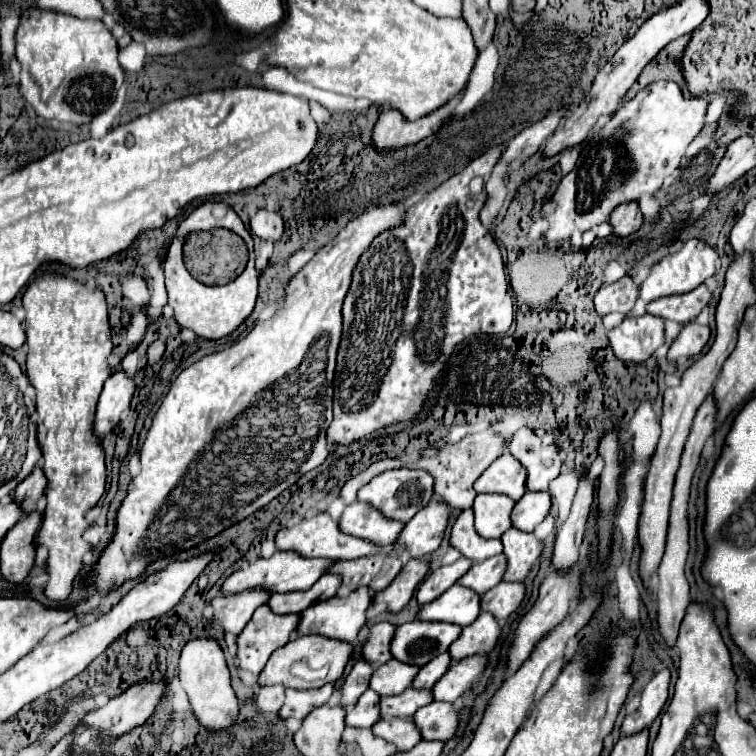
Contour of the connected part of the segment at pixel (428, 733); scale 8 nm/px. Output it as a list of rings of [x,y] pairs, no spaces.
[[[434,701],[412,717],[414,725],[418,725],[418,731],[422,733],[422,739],[426,741],[446,741],[454,735],[458,727],[458,711],[452,707],[452,703],[440,703]]]

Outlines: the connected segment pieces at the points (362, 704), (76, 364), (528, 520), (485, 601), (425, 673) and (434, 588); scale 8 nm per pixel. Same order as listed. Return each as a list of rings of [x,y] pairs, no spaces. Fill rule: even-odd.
[[[372,689],[366,691],[356,703],[356,709],[346,715],[346,725],[356,727],[356,729],[370,729],[378,719],[380,719],[380,709],[378,709],[380,695],[374,693]]]
[[[52,273],[38,277],[28,285],[22,305],[26,309],[26,343],[30,347],[26,371],[30,383],[36,387],[36,437],[44,465],[36,465],[16,487],[14,501],[22,501],[26,505],[24,515],[30,515],[38,511],[38,501],[46,491],[48,503],[34,539],[36,547],[46,545],[50,549],[44,595],[50,601],[68,601],[74,581],[84,567],[82,557],[92,551],[92,545],[82,539],[82,533],[90,527],[86,513],[106,491],[104,447],[102,439],[94,433],[94,415],[102,385],[110,377],[106,359],[112,351],[112,333],[104,293],[100,289],[90,291],[68,277]]]
[[[526,491],[512,509],[512,527],[530,533],[538,523],[544,521],[544,517],[548,515],[548,509],[550,509],[548,493]]]
[[[498,583],[480,597],[480,609],[492,613],[496,619],[506,619],[514,613],[524,597],[522,583]]]
[[[442,653],[438,657],[434,657],[432,661],[428,661],[420,673],[414,677],[412,681],[412,687],[416,689],[432,689],[434,683],[446,673],[446,669],[450,667],[450,655],[448,653]]]
[[[460,557],[456,563],[444,565],[444,567],[432,571],[430,575],[426,575],[426,577],[422,579],[422,583],[418,585],[418,589],[416,589],[416,599],[418,599],[418,603],[424,605],[424,603],[430,603],[430,601],[434,601],[436,597],[440,597],[448,587],[454,585],[454,581],[456,581],[458,577],[462,577],[462,575],[466,573],[466,569],[470,569],[470,565],[472,565],[470,559]]]

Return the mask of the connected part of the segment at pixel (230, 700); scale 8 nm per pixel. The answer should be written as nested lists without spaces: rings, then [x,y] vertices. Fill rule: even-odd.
[[[212,639],[188,641],[180,655],[178,679],[182,689],[188,693],[192,713],[196,715],[202,727],[216,733],[222,729],[230,729],[230,725],[234,725],[234,719],[238,719],[238,699],[230,687],[230,673],[226,667],[226,659],[216,641]]]

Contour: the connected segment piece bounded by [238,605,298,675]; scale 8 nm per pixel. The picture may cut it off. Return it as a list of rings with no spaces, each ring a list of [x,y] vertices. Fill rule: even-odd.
[[[262,605],[254,611],[254,617],[246,629],[238,635],[238,661],[240,669],[258,675],[270,655],[288,643],[290,633],[296,629],[298,615],[276,615]]]

